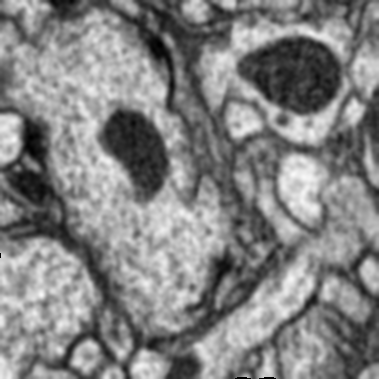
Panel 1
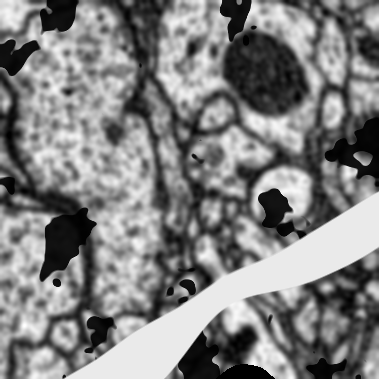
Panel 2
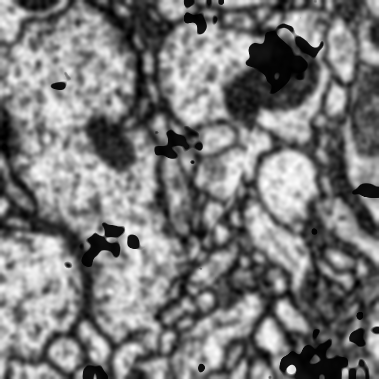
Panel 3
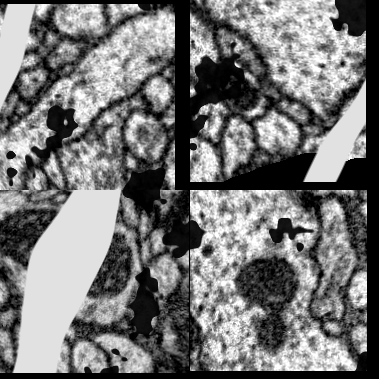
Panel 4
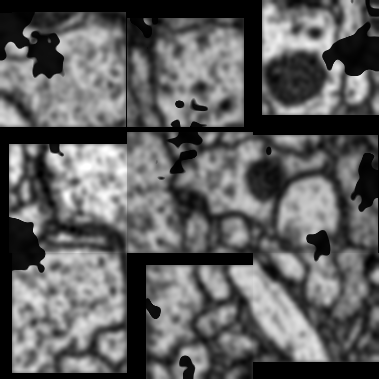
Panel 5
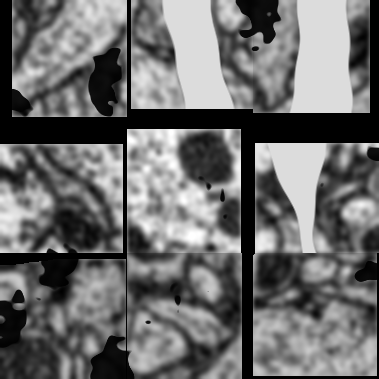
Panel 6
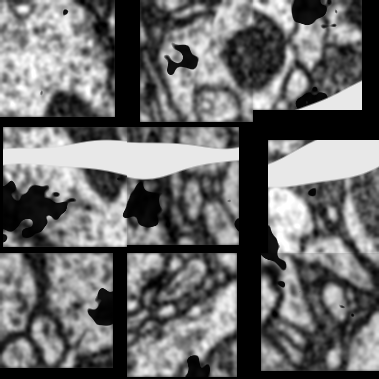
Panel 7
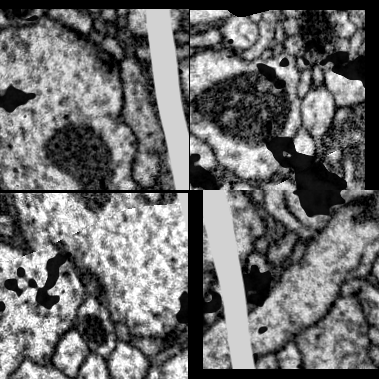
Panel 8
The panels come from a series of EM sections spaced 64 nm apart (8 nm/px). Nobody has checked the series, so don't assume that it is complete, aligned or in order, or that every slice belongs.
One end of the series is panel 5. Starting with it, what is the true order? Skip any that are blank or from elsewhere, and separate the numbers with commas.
5, 2, 3, 7, 1, 8, 4, 6

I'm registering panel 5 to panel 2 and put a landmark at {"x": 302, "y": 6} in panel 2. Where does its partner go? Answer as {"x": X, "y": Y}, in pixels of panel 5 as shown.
{"x": 324, "y": 3}

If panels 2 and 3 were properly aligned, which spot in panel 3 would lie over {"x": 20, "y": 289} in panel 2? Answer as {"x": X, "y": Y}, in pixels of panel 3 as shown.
{"x": 21, "y": 308}

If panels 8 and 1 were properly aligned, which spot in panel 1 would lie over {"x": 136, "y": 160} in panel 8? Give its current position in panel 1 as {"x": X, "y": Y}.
{"x": 187, "y": 148}

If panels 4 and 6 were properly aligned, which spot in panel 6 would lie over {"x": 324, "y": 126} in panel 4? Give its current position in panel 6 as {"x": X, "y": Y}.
{"x": 270, "y": 104}

